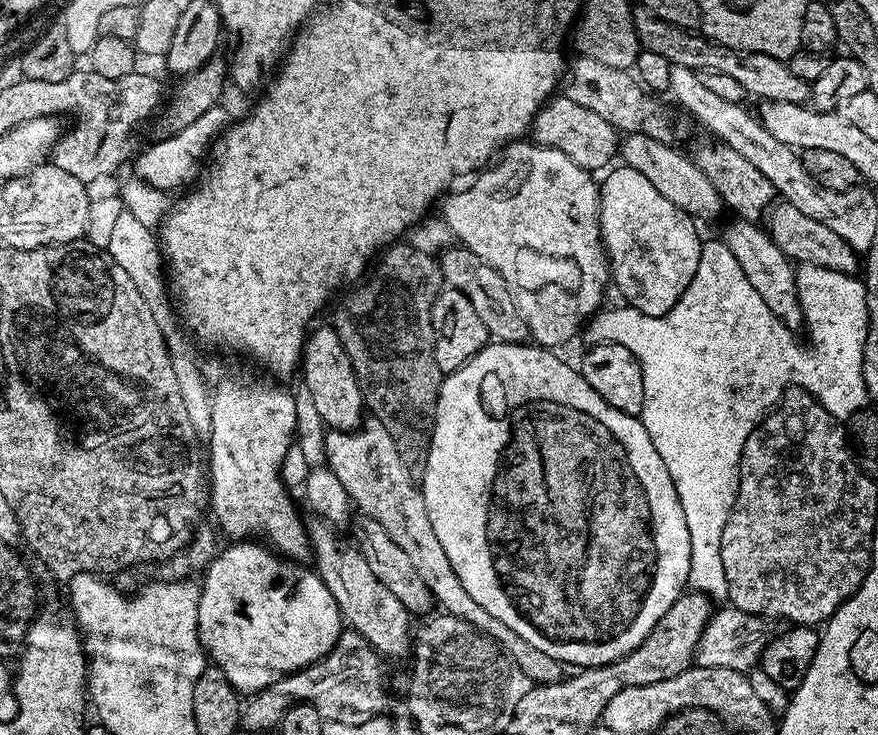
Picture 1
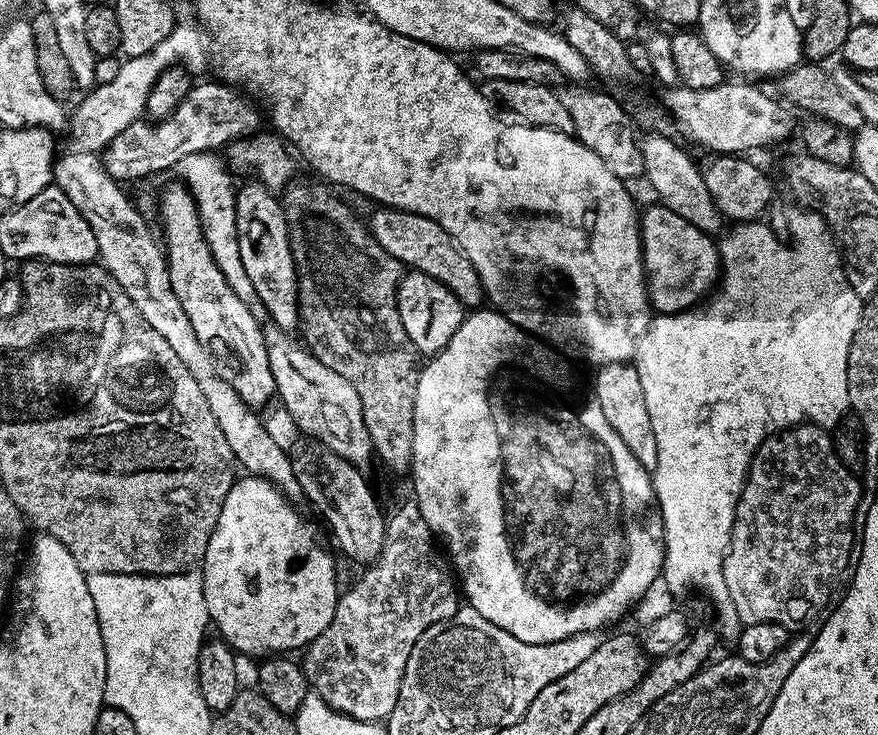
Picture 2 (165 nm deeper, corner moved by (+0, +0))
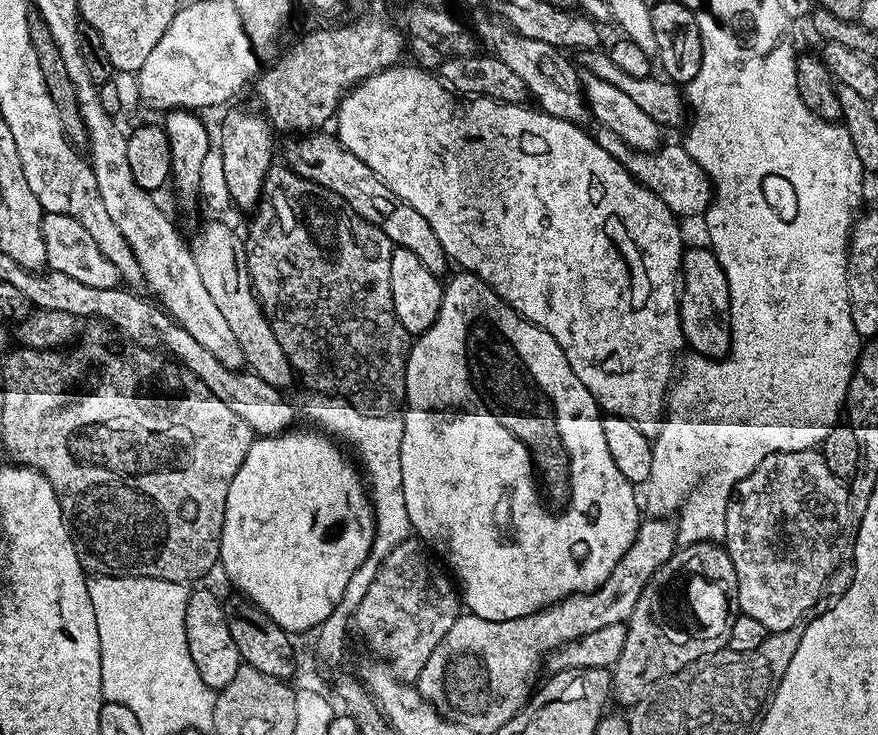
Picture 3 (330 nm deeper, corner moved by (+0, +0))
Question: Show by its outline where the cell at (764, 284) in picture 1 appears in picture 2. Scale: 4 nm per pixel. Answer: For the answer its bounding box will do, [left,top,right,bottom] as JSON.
[640,134,722,234]

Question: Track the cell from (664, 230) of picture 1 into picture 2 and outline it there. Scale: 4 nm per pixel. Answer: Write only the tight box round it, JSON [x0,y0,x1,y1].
[639,202,722,316]

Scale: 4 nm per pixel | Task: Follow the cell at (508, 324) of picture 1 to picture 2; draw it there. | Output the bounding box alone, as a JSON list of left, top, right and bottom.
[366,206,486,310]

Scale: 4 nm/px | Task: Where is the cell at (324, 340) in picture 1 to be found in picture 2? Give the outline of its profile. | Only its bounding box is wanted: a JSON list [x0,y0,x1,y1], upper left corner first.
[234,183,300,333]

